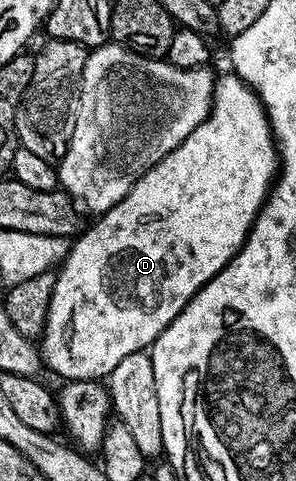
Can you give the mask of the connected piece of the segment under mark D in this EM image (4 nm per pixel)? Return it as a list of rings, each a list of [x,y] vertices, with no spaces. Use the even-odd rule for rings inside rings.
[[[220,76],[215,83],[215,95],[211,98],[211,114],[176,149],[169,151],[169,155],[165,155],[161,163],[149,167],[149,171],[145,171],[145,175],[141,175],[141,179],[133,183],[121,203],[117,203],[108,213],[102,214],[96,220],[99,221],[96,225],[88,224],[83,232],[70,242],[67,256],[63,258],[55,274],[53,295],[49,299],[47,322],[41,338],[42,364],[46,368],[48,365],[57,376],[63,377],[64,382],[99,381],[106,379],[113,367],[117,367],[117,363],[125,359],[125,355],[146,350],[161,335],[161,331],[165,331],[165,327],[169,327],[169,323],[177,319],[177,315],[191,302],[196,291],[205,283],[209,283],[209,279],[213,279],[235,258],[235,252],[245,243],[247,232],[251,230],[255,216],[267,200],[276,176],[277,146],[275,138],[271,136],[271,124],[267,122],[267,113],[263,110],[259,96],[240,77]]]

